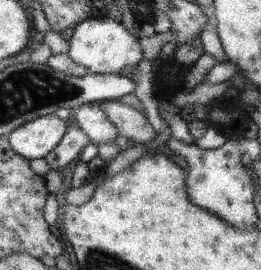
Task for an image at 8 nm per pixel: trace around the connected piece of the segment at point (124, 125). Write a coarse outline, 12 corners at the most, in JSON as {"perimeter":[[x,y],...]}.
{"perimeter":[[116,100],[100,108],[119,136],[148,144],[157,133],[142,110]]}

